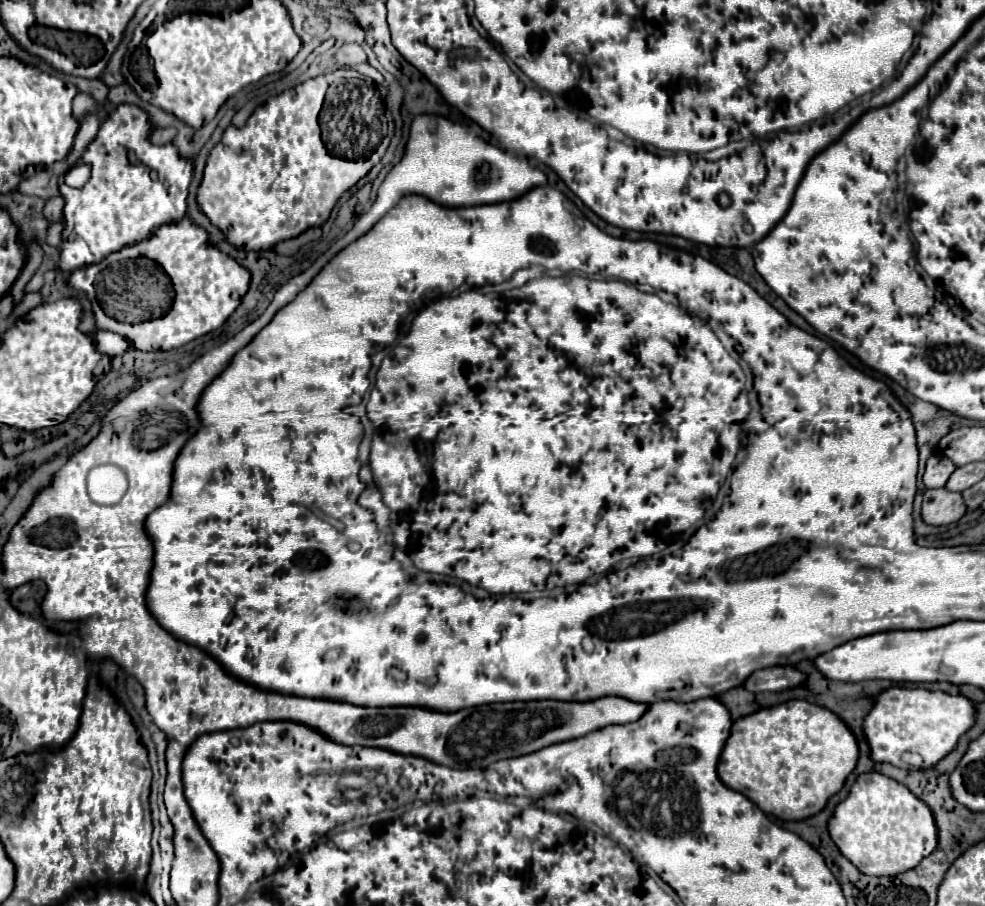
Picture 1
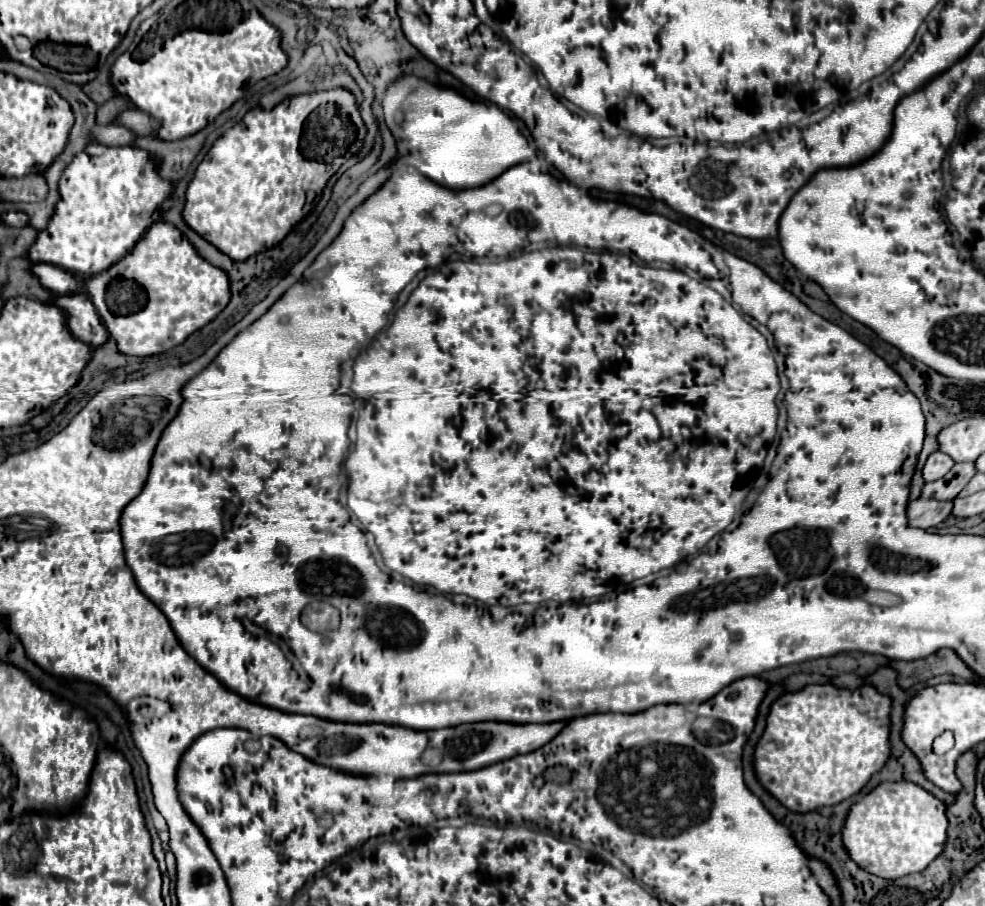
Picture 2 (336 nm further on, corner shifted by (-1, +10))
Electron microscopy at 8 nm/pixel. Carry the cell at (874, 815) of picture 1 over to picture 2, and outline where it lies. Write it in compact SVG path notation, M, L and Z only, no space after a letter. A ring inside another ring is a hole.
M889 782L857 802L843 824L843 844L849 856L867 872L881 878L901 878L921 872L933 862L947 838L945 804L917 784Z

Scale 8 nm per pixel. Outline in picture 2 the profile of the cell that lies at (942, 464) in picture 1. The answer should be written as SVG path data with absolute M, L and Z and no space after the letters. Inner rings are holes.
M933 452L929 458L927 458L927 464L923 468L923 478L925 482L933 482L933 480L939 480L941 476L945 476L951 468L953 468L953 458L943 454L943 452Z

